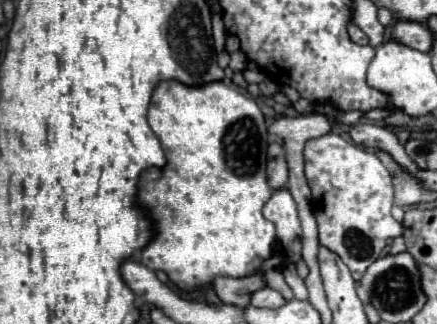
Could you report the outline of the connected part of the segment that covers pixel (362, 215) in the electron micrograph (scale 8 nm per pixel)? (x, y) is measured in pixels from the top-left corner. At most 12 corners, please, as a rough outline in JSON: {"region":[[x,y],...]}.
{"region":[[329,132],[305,144],[319,242],[359,280],[403,234],[391,174]]}

